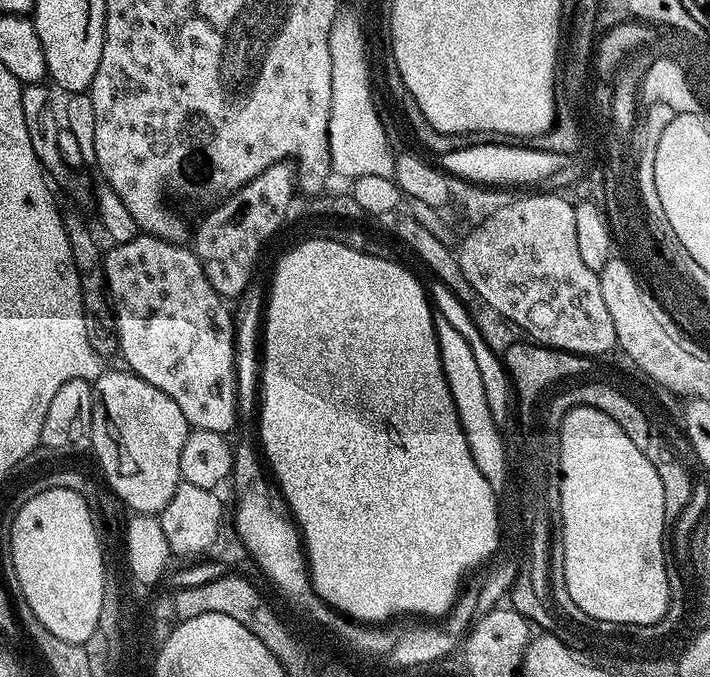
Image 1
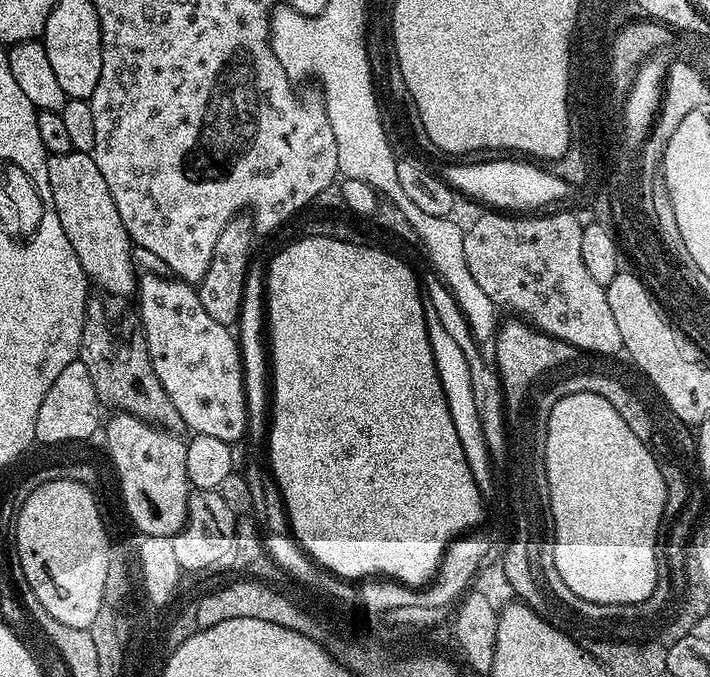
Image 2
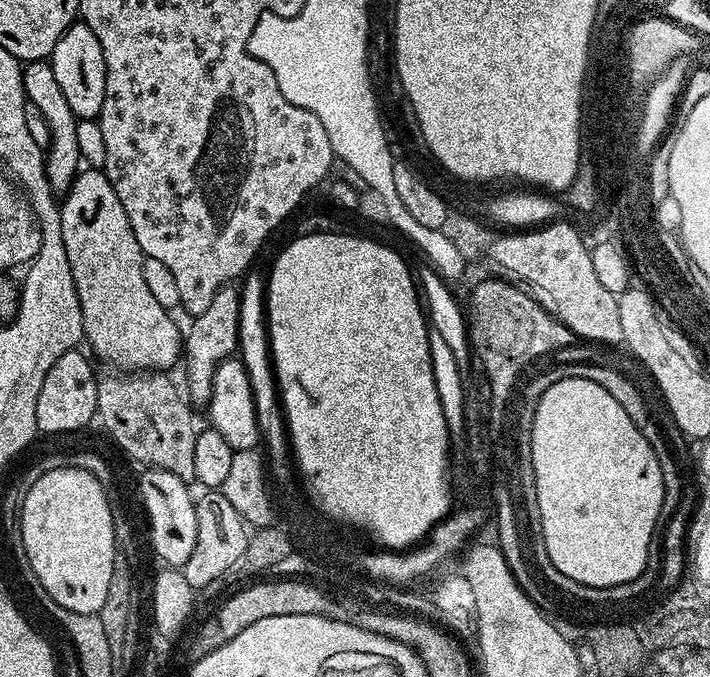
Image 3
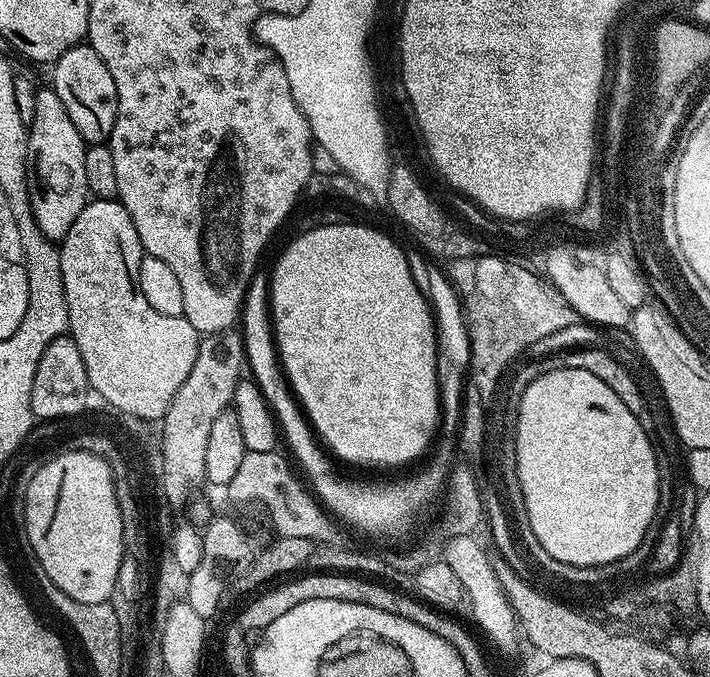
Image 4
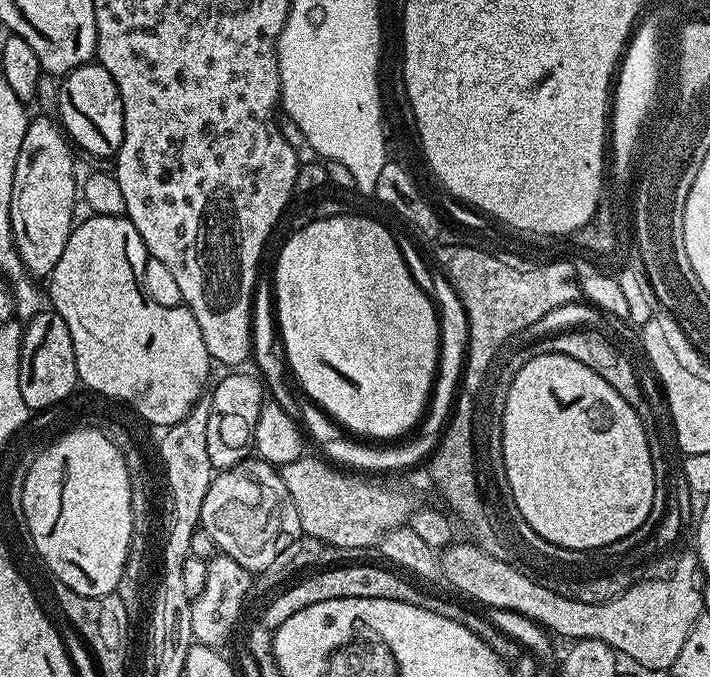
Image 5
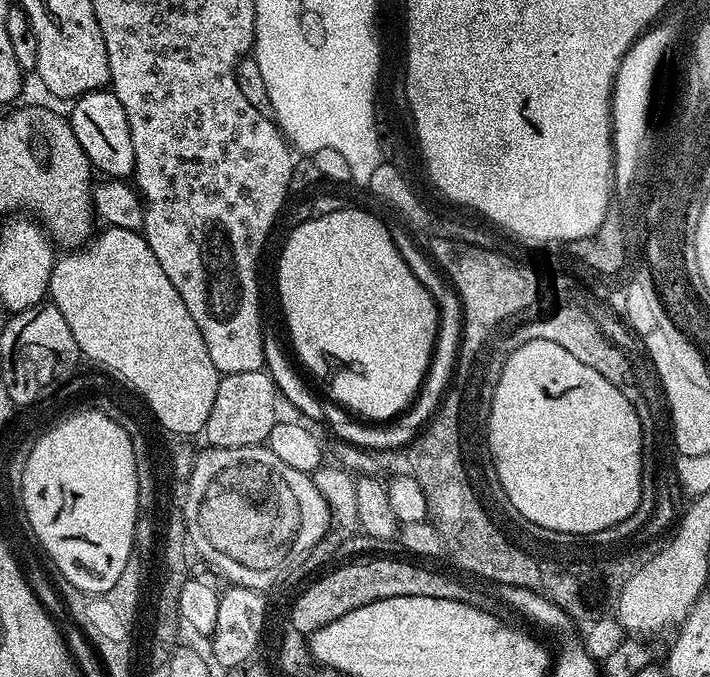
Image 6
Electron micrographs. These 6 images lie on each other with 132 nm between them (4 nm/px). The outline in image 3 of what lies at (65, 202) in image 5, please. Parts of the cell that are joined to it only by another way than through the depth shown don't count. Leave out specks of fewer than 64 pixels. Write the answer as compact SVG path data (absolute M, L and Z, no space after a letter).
M33 60L25 63L22 71L25 97L34 106L38 106L38 110L42 110L42 118L46 118L46 126L50 126L50 142L44 158L48 184L52 187L53 193L67 193L82 168L76 133L78 118L74 110L70 110L70 102L66 102L66 94L62 94L62 86L58 86L58 81L54 79L54 70L48 60Z

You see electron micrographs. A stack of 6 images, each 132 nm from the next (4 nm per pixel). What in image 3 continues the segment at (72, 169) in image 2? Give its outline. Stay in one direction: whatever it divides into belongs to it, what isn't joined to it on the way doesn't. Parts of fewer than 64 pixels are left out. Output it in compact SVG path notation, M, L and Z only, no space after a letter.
M92 166L81 171L73 180L59 205L62 242L66 246L66 258L70 262L70 274L74 274L74 286L78 290L78 302L82 306L84 340L92 347L91 355L97 361L105 360L116 370L129 373L171 370L182 356L182 328L172 321L164 304L152 293L148 280L144 277L146 257L134 238L130 218L118 202L118 194L99 167Z

